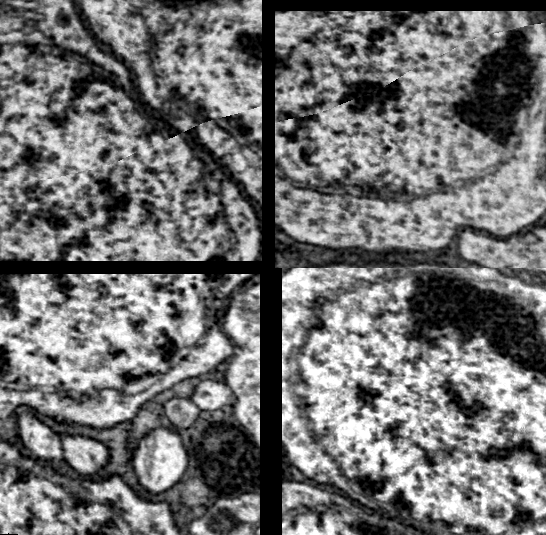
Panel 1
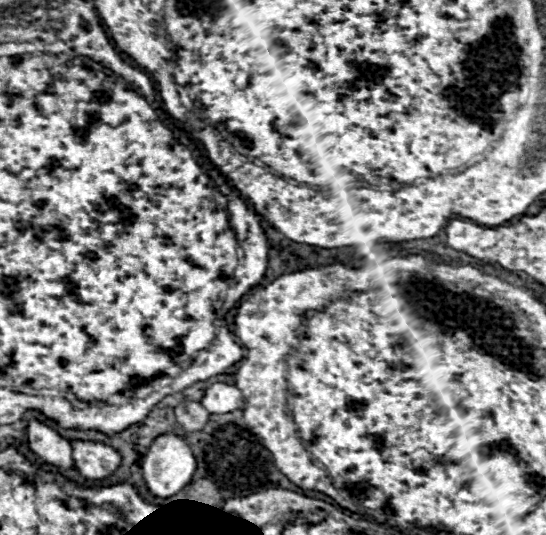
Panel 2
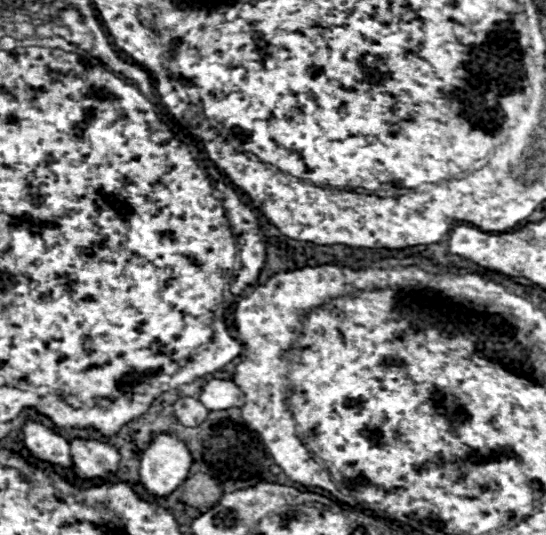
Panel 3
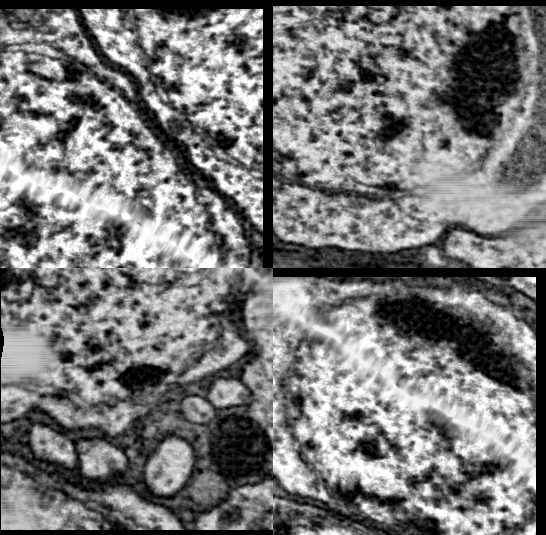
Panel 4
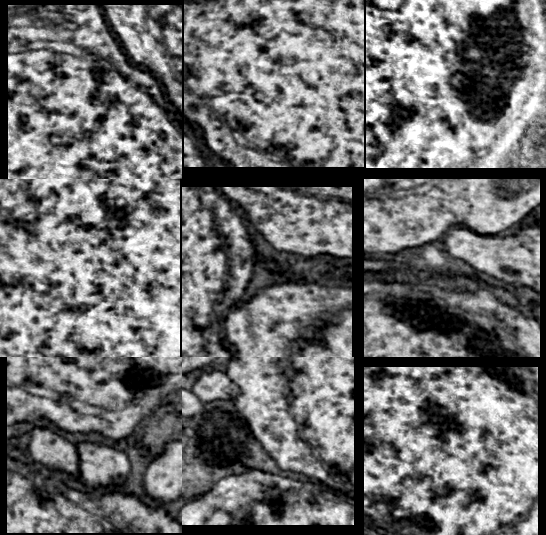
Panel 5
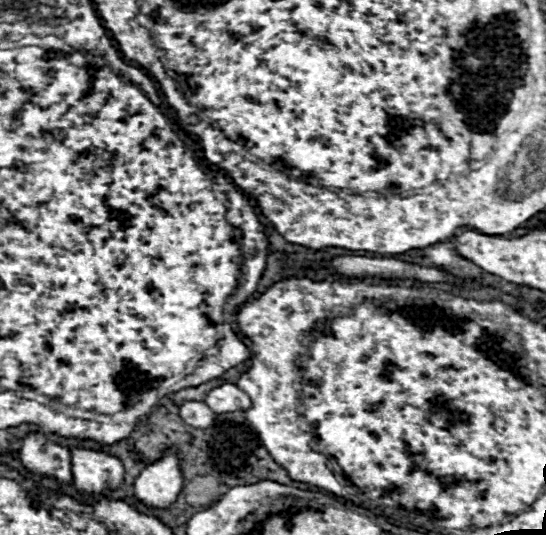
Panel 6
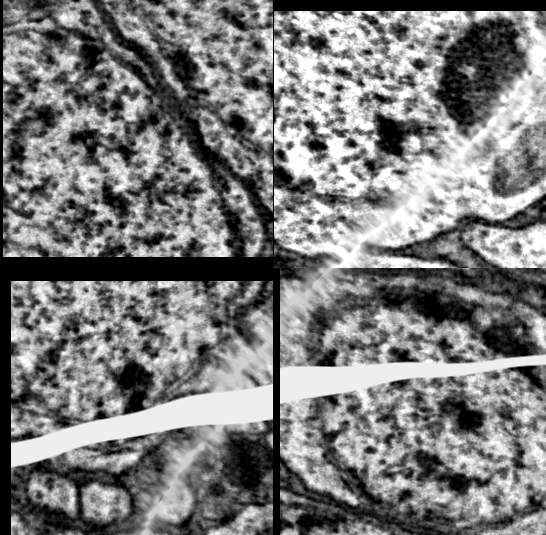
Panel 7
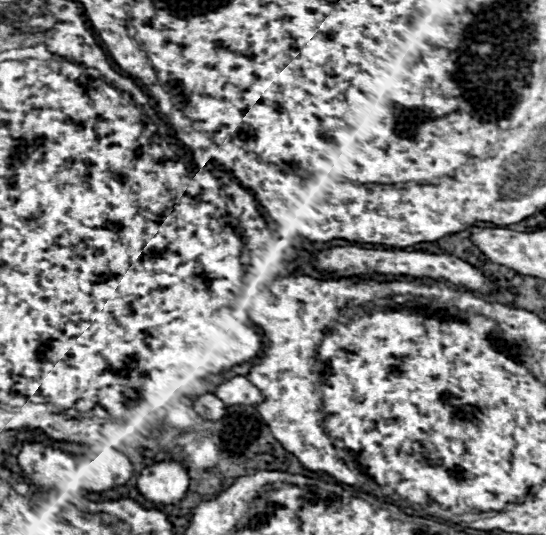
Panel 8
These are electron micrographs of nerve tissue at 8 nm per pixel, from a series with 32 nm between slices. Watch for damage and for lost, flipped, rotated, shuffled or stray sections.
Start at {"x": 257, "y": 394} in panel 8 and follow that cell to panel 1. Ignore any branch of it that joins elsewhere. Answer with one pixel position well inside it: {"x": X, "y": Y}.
{"x": 211, "y": 396}

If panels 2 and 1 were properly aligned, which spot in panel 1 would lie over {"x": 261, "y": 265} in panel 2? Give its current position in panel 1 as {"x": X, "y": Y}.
{"x": 254, "y": 250}

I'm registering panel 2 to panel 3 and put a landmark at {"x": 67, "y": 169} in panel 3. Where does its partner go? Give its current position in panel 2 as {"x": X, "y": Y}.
{"x": 70, "y": 174}

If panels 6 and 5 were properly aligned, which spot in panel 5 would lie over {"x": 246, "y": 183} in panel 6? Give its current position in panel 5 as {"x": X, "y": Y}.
{"x": 234, "y": 191}

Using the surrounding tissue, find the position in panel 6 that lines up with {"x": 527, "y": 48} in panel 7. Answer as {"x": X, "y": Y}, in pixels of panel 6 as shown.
{"x": 530, "y": 35}

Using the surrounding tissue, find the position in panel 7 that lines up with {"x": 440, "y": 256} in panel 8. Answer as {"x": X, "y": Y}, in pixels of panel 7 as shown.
{"x": 434, "y": 260}

